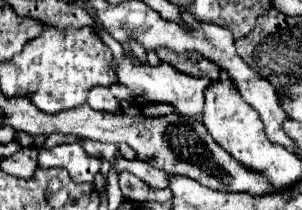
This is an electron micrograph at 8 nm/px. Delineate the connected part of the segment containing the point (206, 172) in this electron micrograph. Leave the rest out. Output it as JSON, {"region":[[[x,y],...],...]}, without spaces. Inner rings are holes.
{"region":[[[32,103],[20,113],[20,129],[30,133],[32,137],[48,137],[52,133],[76,135],[80,139],[92,139],[100,143],[126,143],[130,145],[140,161],[148,161],[150,165],[164,169],[174,175],[184,175],[200,185],[206,185],[214,191],[236,191],[236,193],[274,193],[268,181],[262,175],[256,175],[242,167],[236,159],[232,159],[214,139],[208,135],[204,123],[194,117],[182,117],[176,113],[164,117],[128,117],[128,115],[112,115],[106,111],[94,111],[90,105],[80,105],[72,111],[62,111],[58,115],[48,115],[36,109]],[[36,123],[36,125],[34,125]]]}

